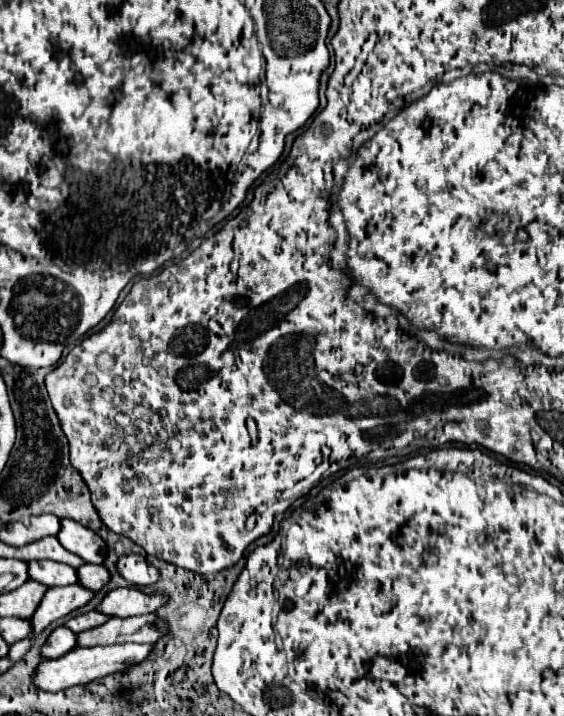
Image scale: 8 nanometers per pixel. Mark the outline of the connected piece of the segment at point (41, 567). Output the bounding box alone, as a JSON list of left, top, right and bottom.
[27,561,77,587]

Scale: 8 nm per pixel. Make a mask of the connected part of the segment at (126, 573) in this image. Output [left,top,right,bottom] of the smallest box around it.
[117,555,159,587]

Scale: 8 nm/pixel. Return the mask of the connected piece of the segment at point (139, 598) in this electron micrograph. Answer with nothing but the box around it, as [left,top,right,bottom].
[95,587,165,617]

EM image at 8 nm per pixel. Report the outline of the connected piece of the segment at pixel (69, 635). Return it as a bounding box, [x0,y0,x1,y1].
[41,627,77,659]

